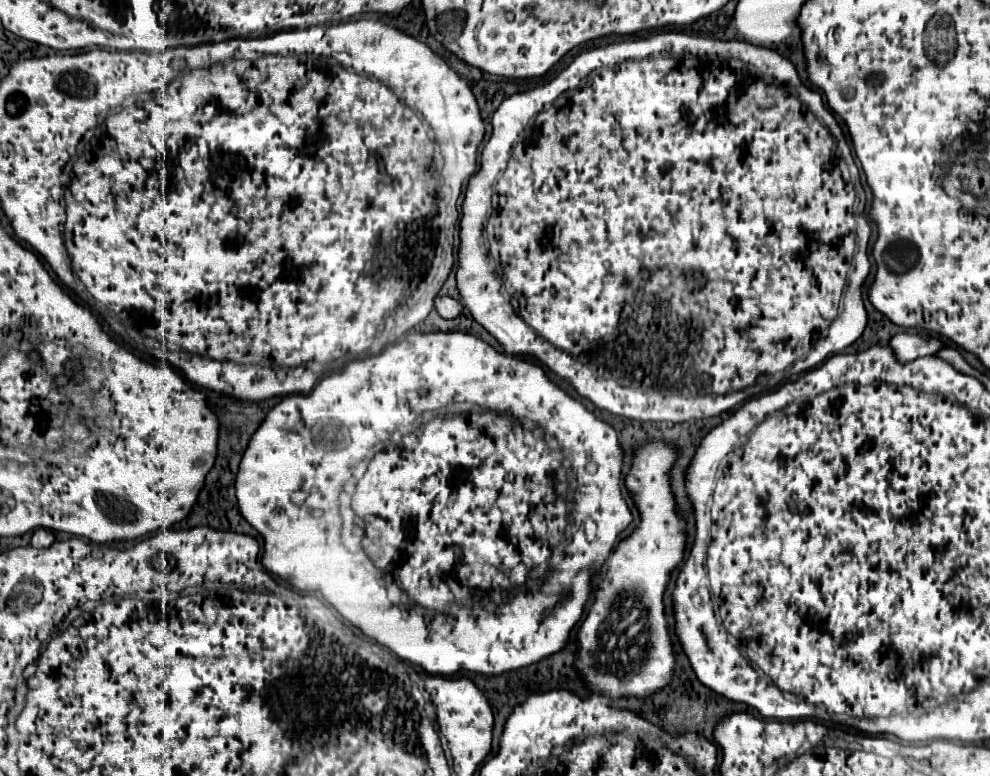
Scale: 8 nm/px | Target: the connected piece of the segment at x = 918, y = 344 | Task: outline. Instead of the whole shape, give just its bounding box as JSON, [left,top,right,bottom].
[890,334,942,362]

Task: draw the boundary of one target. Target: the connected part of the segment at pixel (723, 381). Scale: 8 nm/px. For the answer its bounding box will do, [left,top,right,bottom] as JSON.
[456,31,871,422]

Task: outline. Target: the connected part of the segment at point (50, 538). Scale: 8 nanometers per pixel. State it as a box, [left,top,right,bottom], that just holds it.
[32,528,54,548]

